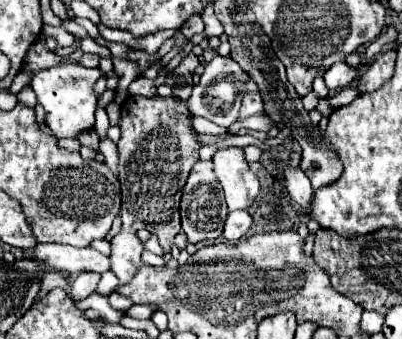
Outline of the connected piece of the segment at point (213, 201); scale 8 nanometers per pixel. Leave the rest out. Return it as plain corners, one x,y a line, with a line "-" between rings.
199,161
195,169
189,173
183,201
181,201
181,225
185,235
191,243
209,243
221,237
223,225
227,219
227,203
223,197
223,189
219,185
219,179
213,173
213,161

